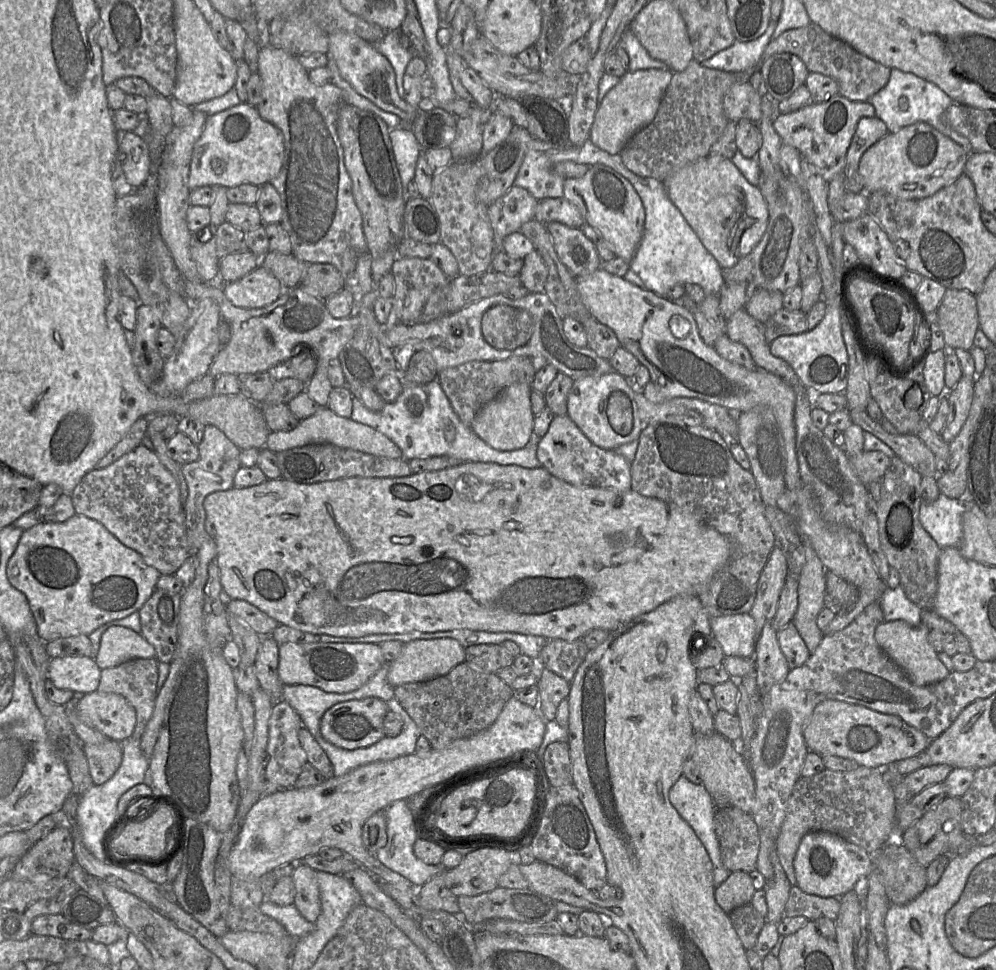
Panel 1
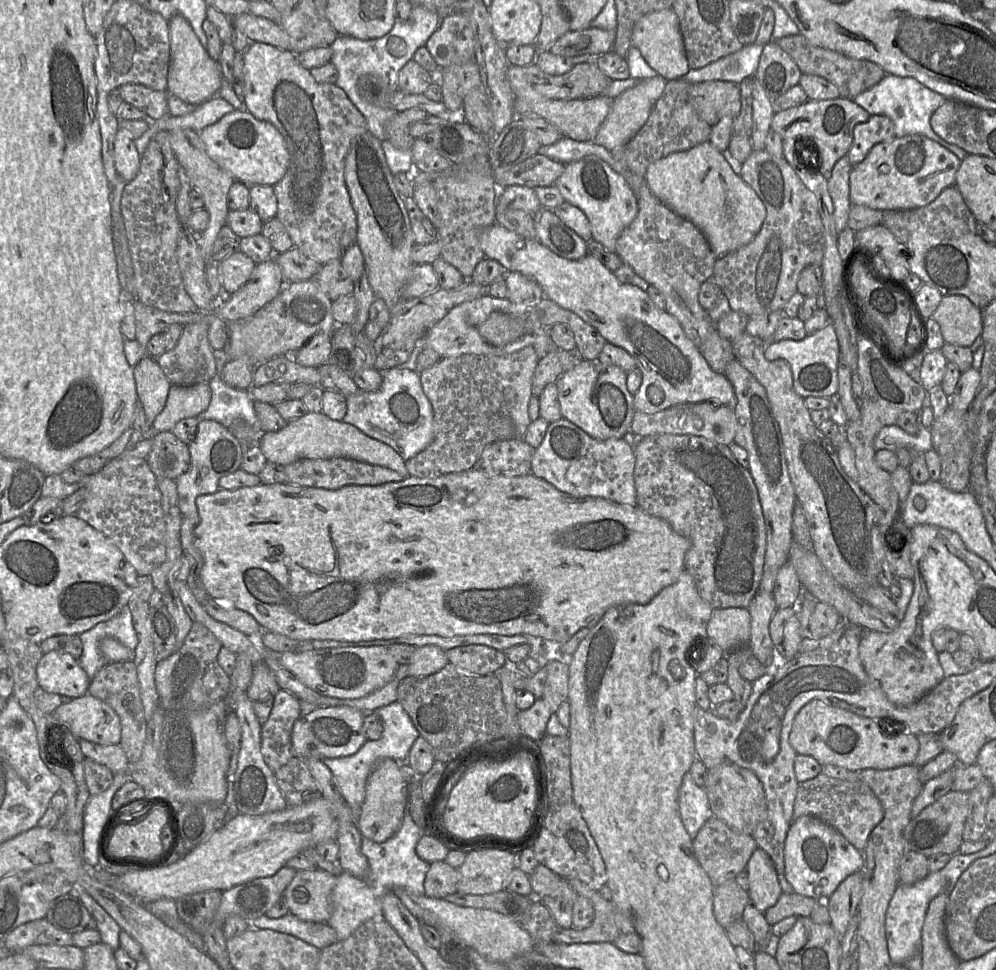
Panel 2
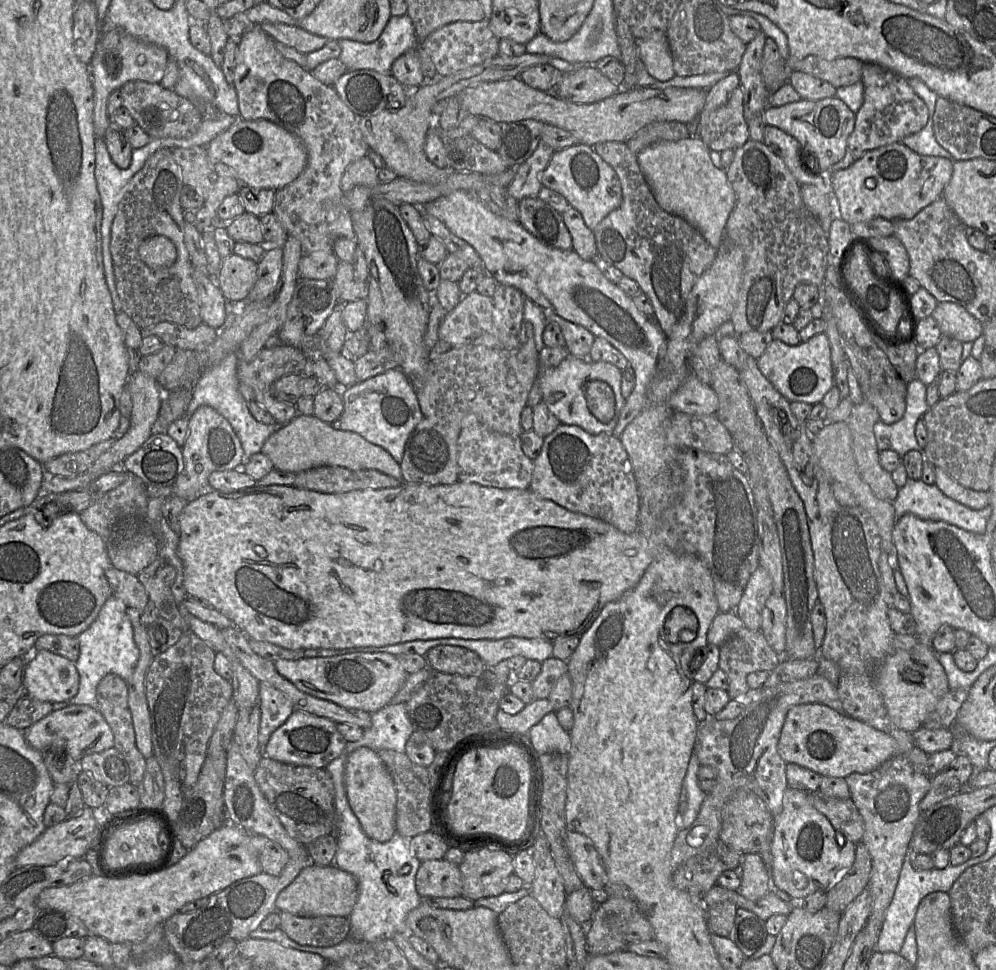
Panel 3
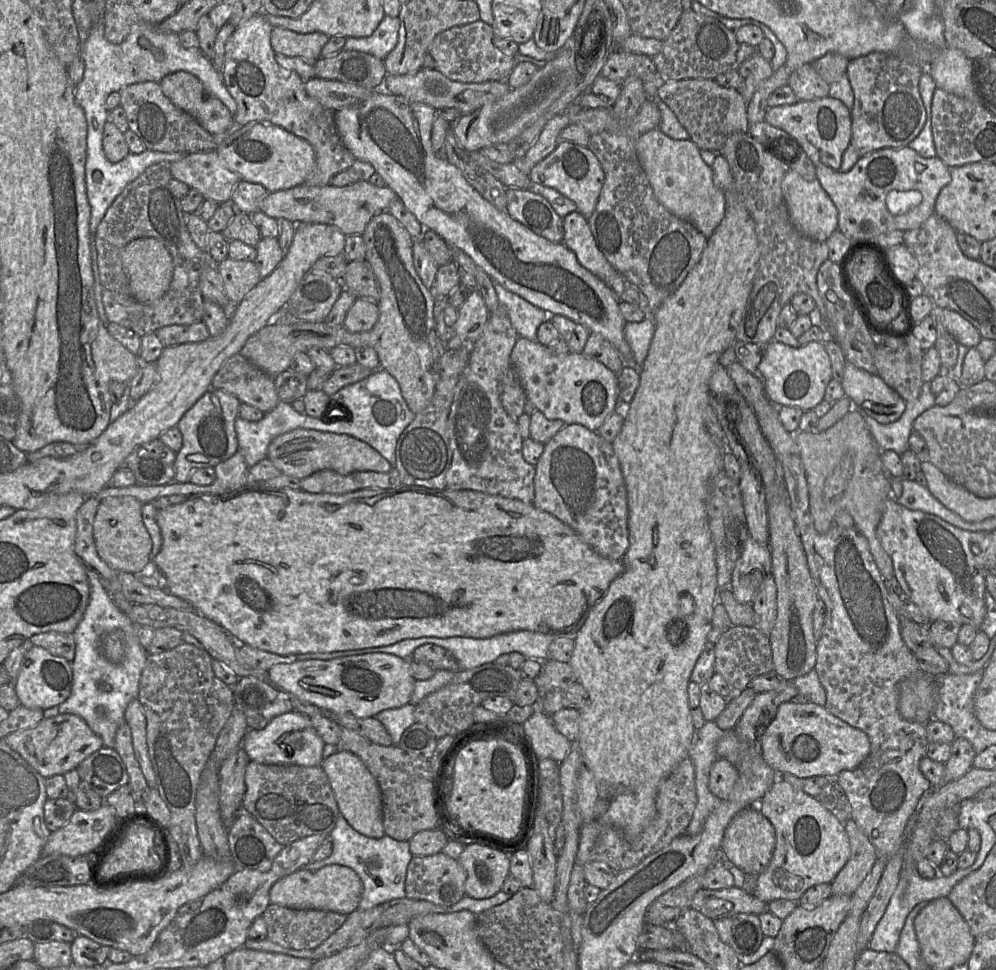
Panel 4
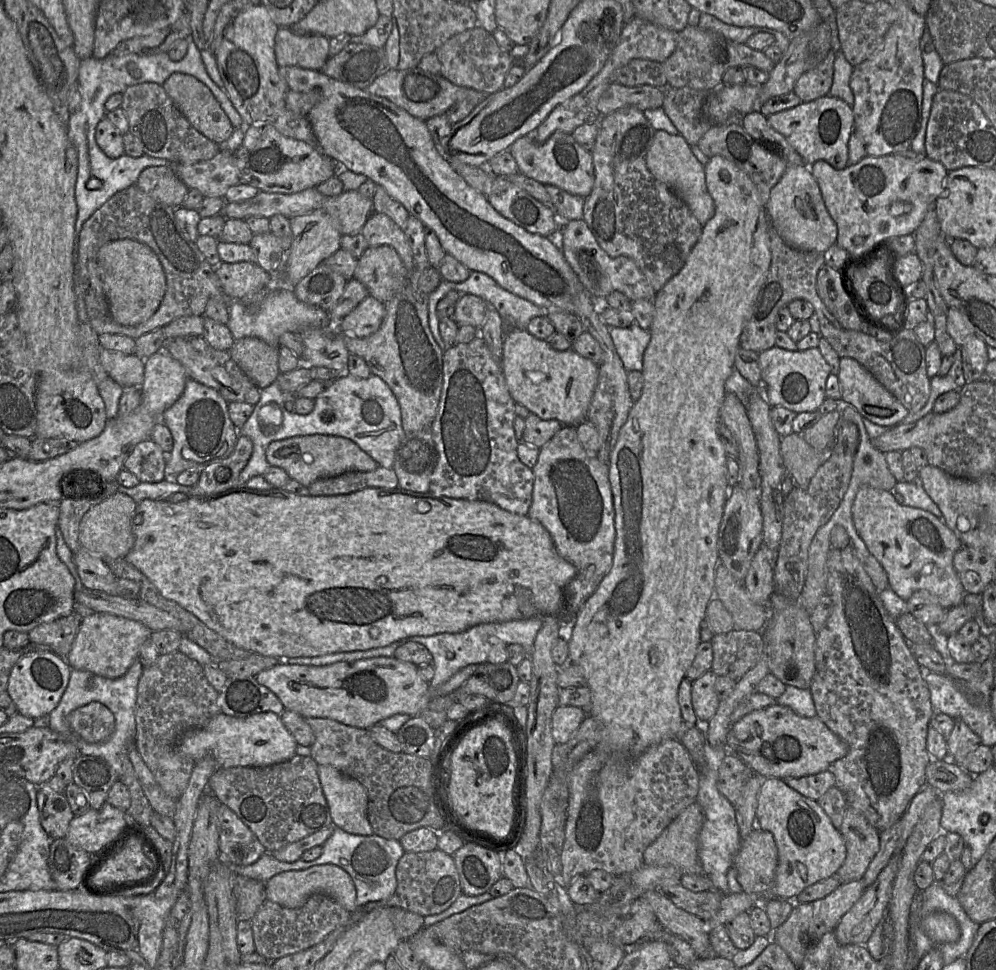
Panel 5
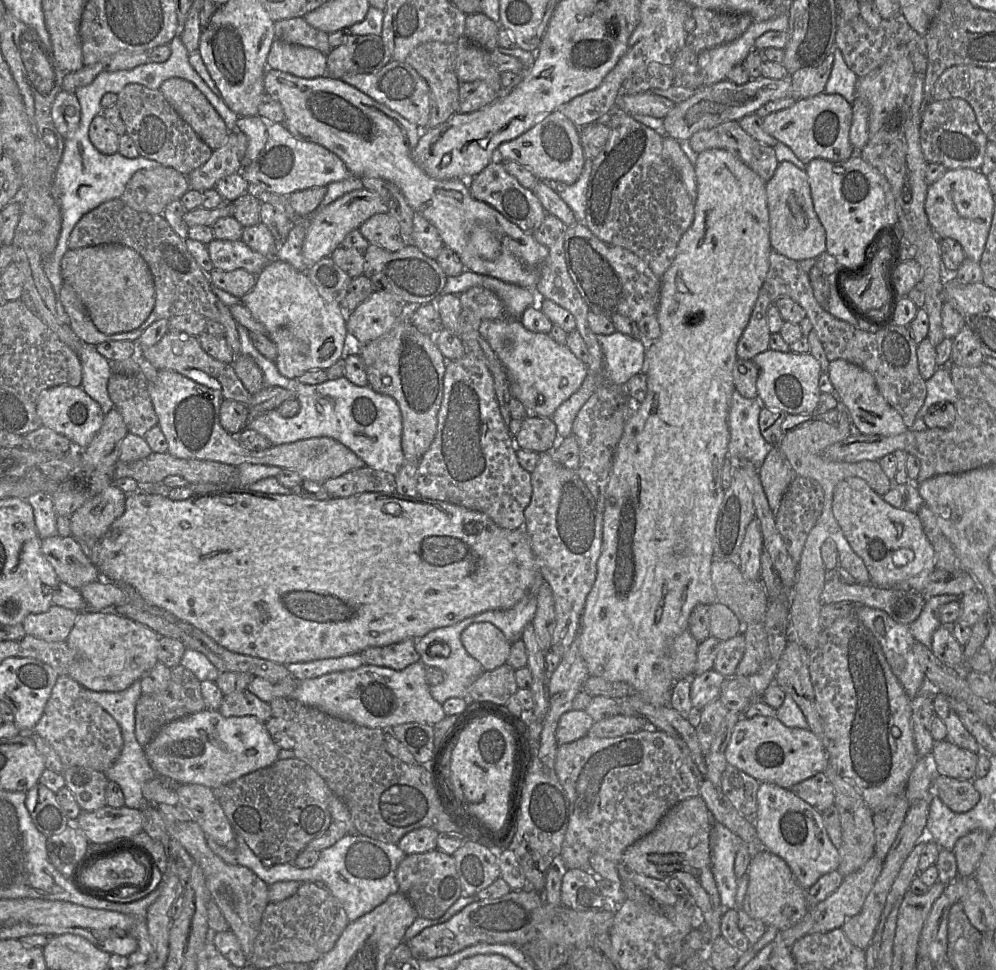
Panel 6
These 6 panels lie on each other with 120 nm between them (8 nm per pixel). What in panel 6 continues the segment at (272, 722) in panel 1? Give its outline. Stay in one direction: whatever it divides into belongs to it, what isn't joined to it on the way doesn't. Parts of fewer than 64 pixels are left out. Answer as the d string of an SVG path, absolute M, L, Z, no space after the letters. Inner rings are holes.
M247 689L225 695L217 711L224 717L255 716L264 723L272 718L270 704Z

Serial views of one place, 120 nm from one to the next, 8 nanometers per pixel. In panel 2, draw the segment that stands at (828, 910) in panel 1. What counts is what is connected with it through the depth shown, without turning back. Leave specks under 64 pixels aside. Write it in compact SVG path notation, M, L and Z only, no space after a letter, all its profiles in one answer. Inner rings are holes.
M782 893L777 903L764 916L770 926L789 916L809 917L819 900L793 893Z

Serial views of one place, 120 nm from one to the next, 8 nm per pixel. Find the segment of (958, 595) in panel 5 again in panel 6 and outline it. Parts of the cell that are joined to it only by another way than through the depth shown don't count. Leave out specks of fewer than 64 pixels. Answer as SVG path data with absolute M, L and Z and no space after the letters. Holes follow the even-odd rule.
M848 477L836 485L832 511L851 548L864 561L871 583L892 587L936 569L934 548L917 513L893 507L862 478Z

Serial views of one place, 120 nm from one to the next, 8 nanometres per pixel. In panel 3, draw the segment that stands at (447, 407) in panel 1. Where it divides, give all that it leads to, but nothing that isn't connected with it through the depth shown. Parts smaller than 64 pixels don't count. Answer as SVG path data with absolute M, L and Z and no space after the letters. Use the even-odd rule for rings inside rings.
M389 369L382 374L358 382L349 388L341 388L344 409L341 417L330 423L336 430L351 431L359 434L368 442L385 449L393 459L399 463L403 458L407 439L422 419L416 390L413 388L405 374L397 369Z

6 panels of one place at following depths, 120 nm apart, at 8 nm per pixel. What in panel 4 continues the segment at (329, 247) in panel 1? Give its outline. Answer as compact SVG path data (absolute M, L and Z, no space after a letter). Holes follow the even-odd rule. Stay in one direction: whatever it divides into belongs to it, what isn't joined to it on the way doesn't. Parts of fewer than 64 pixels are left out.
M258 13L236 27L225 44L221 76L237 103L235 121L242 126L250 122L272 124L308 141L315 150L316 162L303 184L328 185L336 174L351 167L356 159L339 136L334 120L336 111L311 98L305 90L306 81L277 63L271 46L272 28L263 13Z

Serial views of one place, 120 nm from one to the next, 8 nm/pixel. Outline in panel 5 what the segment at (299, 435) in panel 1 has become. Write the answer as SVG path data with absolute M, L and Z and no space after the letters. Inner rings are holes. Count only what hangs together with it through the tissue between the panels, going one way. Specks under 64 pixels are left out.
M331 435L294 436L273 441L266 449L266 460L271 466L282 468L290 479L305 487L321 478L339 476L350 471L368 472L378 464L352 440Z

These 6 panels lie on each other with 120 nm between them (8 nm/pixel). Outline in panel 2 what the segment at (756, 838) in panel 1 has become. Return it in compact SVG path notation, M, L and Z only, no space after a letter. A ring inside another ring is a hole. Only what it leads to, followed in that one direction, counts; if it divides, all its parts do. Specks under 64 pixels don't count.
M713 815L705 822L696 838L693 839L694 855L714 887L727 880L734 879L739 873L746 871L749 859L757 847L753 835L737 832Z

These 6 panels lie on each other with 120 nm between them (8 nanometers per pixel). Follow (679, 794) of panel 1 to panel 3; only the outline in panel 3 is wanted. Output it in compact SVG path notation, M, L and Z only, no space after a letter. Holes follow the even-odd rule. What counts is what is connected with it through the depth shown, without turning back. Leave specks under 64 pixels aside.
M692 752L687 774L684 779L684 788L686 789L686 809L682 814L677 815L677 826L679 830L690 826L698 816L701 806L706 798L706 794L699 786L698 770L700 768L698 757Z

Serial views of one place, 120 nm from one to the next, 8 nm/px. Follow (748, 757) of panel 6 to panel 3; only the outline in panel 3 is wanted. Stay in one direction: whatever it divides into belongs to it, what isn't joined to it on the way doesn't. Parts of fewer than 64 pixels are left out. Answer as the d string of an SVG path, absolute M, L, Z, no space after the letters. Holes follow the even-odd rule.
M807 703L791 708L785 718L778 742L778 752L786 763L808 768L822 776L846 778L853 773L866 774L899 754L897 741L889 734L845 714L839 714L829 706Z

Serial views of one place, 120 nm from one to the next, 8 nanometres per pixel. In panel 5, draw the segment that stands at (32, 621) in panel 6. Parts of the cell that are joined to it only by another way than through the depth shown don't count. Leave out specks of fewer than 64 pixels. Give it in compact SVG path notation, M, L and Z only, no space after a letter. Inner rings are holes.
M74 610L67 616L40 624L28 633L30 642L46 645L55 654L66 658L82 619L81 615Z

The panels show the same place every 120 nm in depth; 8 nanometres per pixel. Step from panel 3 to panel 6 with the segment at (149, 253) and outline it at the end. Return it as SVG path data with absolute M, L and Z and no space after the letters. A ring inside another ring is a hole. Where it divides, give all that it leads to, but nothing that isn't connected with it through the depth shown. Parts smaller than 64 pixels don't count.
M101 244L76 250L67 250L61 259L63 283L79 296L99 331L104 334L130 332L140 327L155 306L153 275L143 257L134 249L121 244Z

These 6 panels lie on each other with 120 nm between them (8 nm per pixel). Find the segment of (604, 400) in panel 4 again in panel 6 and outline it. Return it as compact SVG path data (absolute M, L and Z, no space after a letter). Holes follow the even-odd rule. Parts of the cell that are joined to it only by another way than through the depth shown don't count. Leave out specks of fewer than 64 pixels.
M518 319L482 321L480 335L488 342L509 374L512 398L520 401L530 415L551 418L555 410L580 388L589 373L587 364L579 360L566 345L557 343L549 334L527 330Z

